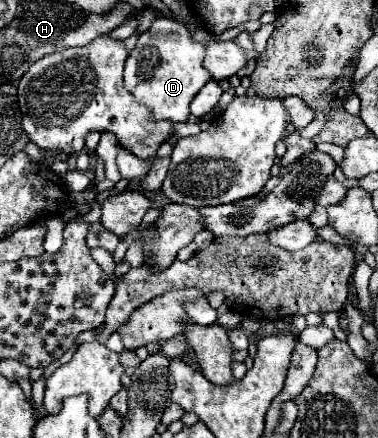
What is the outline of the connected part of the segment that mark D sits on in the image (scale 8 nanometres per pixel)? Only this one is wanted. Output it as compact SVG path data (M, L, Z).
M156 18L152 26L138 36L136 48L126 60L124 88L136 98L138 104L150 110L152 120L186 122L190 116L190 102L210 80L206 68L202 66L204 52L206 48L190 38L182 22Z

